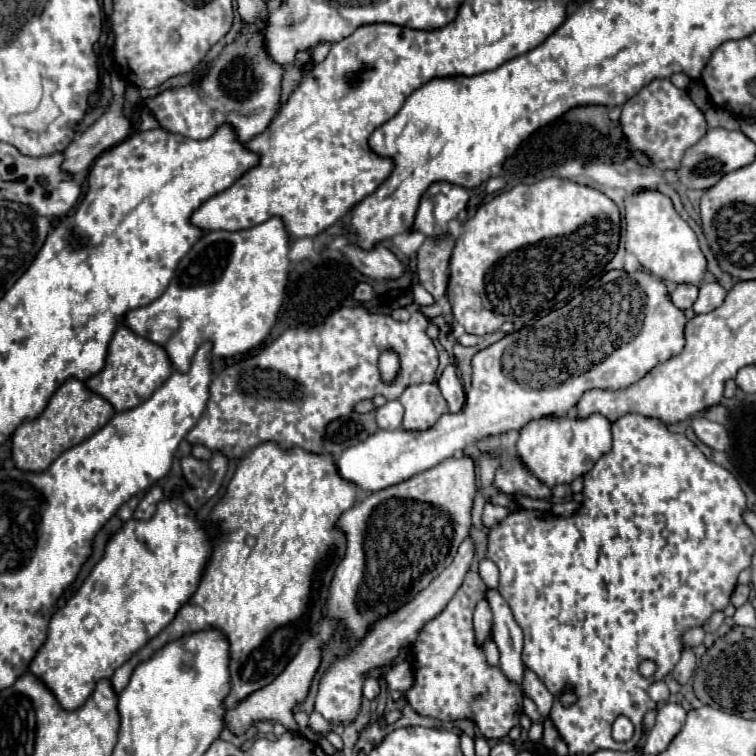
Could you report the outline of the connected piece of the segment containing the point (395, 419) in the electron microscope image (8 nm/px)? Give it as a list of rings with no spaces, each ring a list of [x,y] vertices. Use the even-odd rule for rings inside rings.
[[[388,401],[380,409],[376,409],[376,423],[380,429],[388,431],[398,429],[402,425],[402,417],[404,417],[404,407],[400,405],[400,401]]]

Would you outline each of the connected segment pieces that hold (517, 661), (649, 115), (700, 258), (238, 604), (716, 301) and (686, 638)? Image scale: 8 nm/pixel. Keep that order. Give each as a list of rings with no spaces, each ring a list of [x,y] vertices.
[[[498,589],[486,591],[486,601],[494,615],[492,625],[492,639],[498,645],[500,651],[500,669],[512,683],[522,683],[524,677],[524,665],[522,665],[522,643],[524,635],[518,623],[512,617],[512,611],[504,597],[498,593]]]
[[[654,79],[638,95],[624,103],[620,125],[632,147],[648,153],[656,169],[678,169],[686,147],[692,147],[706,133],[706,119],[686,91],[674,87],[670,79]]]
[[[638,191],[626,197],[626,251],[636,255],[640,265],[662,281],[700,285],[706,273],[706,257],[690,225],[674,211],[672,201],[660,191]]]
[[[274,441],[256,445],[248,455],[242,457],[232,481],[226,487],[224,497],[210,513],[210,521],[218,521],[226,527],[216,541],[214,553],[210,557],[210,563],[206,565],[196,593],[176,613],[174,621],[166,629],[162,629],[120,669],[116,669],[116,673],[112,675],[114,689],[120,693],[126,687],[134,667],[142,663],[142,659],[154,655],[160,645],[208,627],[222,629],[230,641],[232,691],[226,701],[228,707],[236,707],[252,691],[272,683],[274,677],[278,677],[282,669],[292,661],[292,657],[300,651],[300,645],[318,627],[334,571],[346,553],[346,535],[338,529],[338,517],[356,505],[356,493],[358,487],[352,481],[340,477],[334,459],[328,453],[318,455],[300,447],[282,449]]]
[[[704,283],[704,285],[700,285],[700,293],[692,305],[692,311],[694,313],[708,313],[714,307],[720,307],[724,297],[726,297],[726,291],[718,283]]]
[[[694,627],[694,629],[688,629],[684,635],[682,635],[682,645],[684,647],[696,647],[704,641],[704,629],[702,627]]]

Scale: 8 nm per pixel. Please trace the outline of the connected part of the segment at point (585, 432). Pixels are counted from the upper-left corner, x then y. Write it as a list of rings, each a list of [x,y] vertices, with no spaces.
[[[594,413],[586,419],[580,417],[540,417],[520,429],[518,457],[522,463],[548,487],[558,483],[572,483],[574,477],[584,475],[594,463],[612,447],[610,421]]]

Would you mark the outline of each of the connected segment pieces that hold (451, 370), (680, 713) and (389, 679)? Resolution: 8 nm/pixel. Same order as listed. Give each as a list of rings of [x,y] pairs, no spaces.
[[[450,363],[444,373],[440,375],[438,379],[438,387],[440,387],[440,393],[442,397],[446,399],[446,405],[448,405],[448,411],[450,413],[458,413],[466,401],[466,395],[464,395],[464,387],[456,375],[456,367]]]
[[[666,703],[664,707],[658,709],[656,723],[648,731],[646,743],[644,743],[644,753],[658,755],[668,749],[672,739],[680,733],[682,725],[686,721],[686,711],[678,703]]]
[[[408,661],[396,663],[386,673],[386,683],[388,683],[388,689],[392,689],[392,691],[396,689],[396,691],[406,693],[414,685],[414,667],[412,667],[412,663],[408,663]]]

